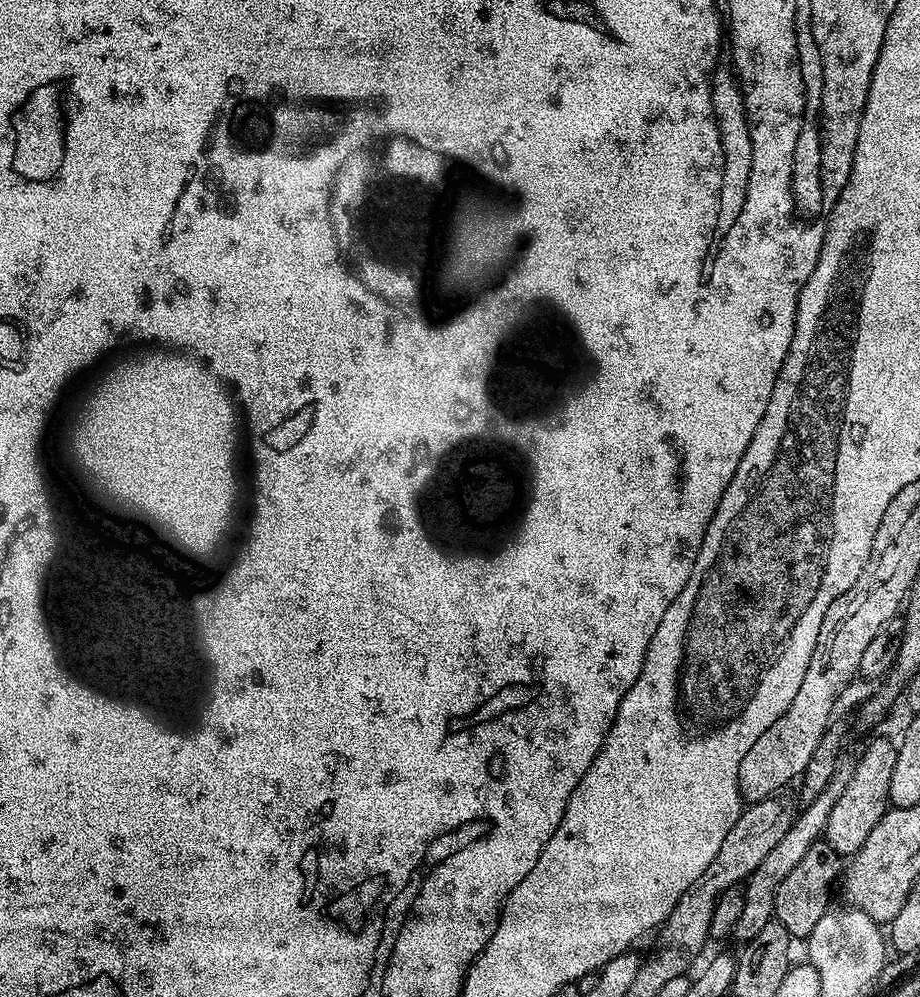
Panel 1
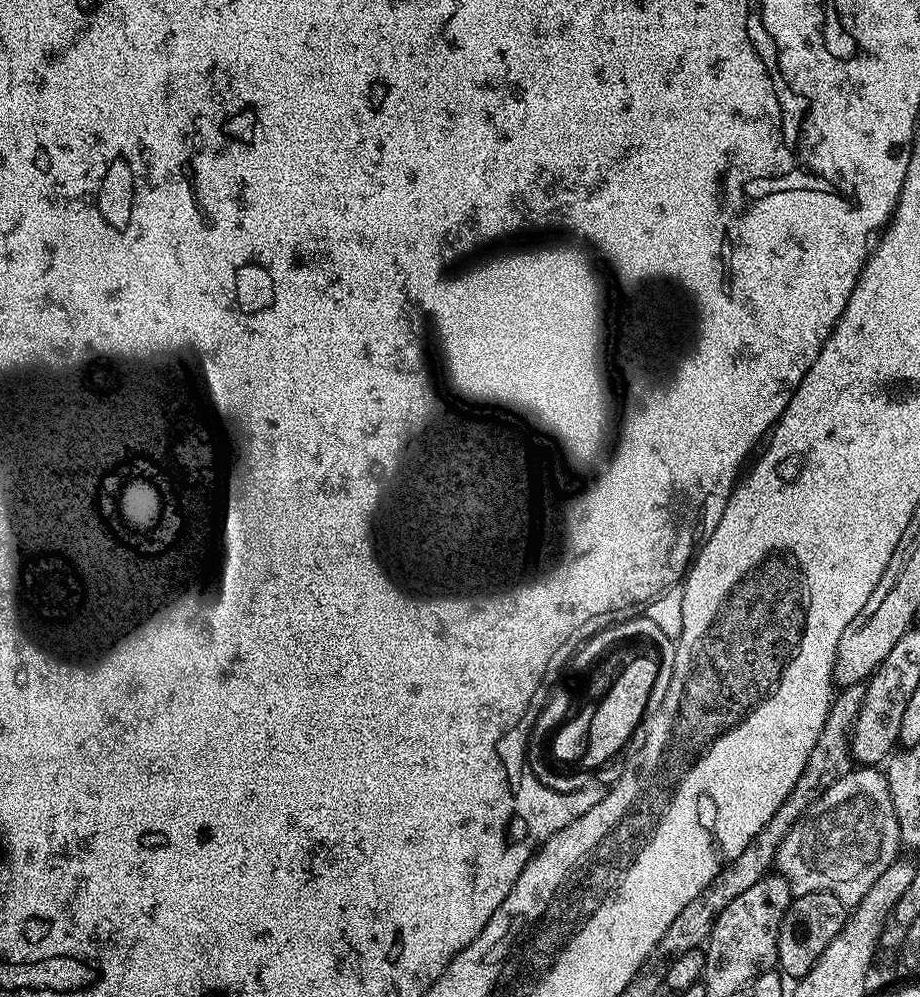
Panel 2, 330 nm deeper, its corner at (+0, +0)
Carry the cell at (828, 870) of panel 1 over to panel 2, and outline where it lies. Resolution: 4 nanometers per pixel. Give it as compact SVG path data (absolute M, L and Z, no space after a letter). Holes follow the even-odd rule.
M811 892L793 899L792 905L782 918L782 926L778 930L778 954L776 963L785 977L792 976L793 981L800 980L812 969L814 962L830 946L830 942L844 929L846 905L834 898L829 892Z

